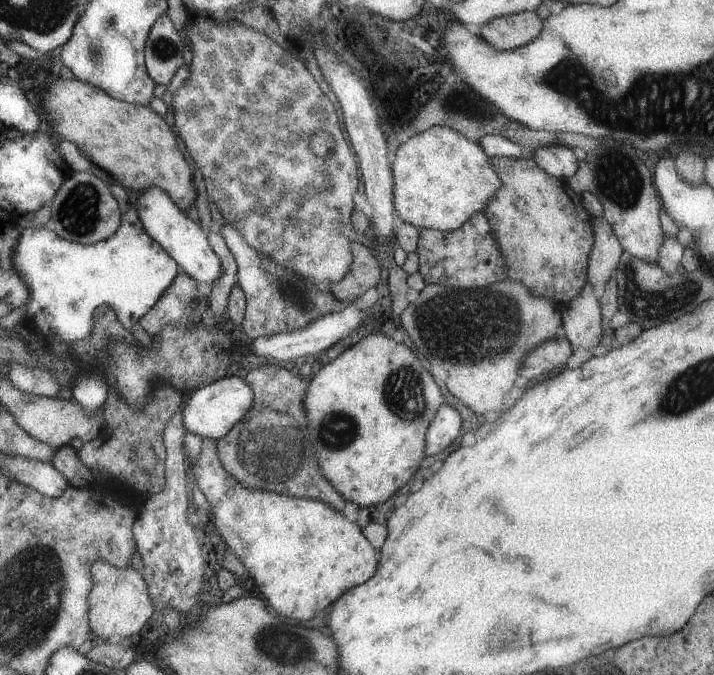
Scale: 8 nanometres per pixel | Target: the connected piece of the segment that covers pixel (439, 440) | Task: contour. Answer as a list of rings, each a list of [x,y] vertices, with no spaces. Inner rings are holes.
[[[449,404],[440,408],[435,418],[436,422],[432,422],[432,430],[428,430],[427,436],[427,452],[430,459],[453,444],[464,424],[460,412]]]

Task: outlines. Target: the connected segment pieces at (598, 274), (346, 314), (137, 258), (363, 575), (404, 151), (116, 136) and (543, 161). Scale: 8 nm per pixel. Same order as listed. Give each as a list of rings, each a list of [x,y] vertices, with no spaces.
[[[602,216],[593,217],[593,222],[596,222],[596,246],[591,250],[587,280],[595,288],[595,295],[601,297],[624,251],[612,226]]]
[[[350,306],[342,312],[334,312],[326,314],[321,318],[316,318],[311,325],[304,326],[299,330],[292,330],[288,333],[272,334],[271,337],[260,337],[254,340],[254,355],[263,356],[267,359],[275,358],[276,360],[285,363],[290,360],[296,361],[300,357],[309,355],[320,355],[324,350],[328,350],[332,344],[336,344],[337,340],[342,340],[346,336],[360,328],[364,322],[370,319],[370,312],[362,310],[362,308],[354,308]]]
[[[130,203],[124,212],[123,226],[120,226],[119,231],[113,237],[92,245],[80,245],[62,239],[49,225],[23,230],[15,252],[14,264],[24,282],[31,288],[26,315],[29,321],[33,322],[36,335],[45,342],[48,340],[47,345],[56,343],[56,340],[62,340],[67,345],[88,338],[94,328],[94,318],[100,304],[110,306],[122,326],[130,330],[163,297],[168,286],[178,277],[179,266],[175,259],[144,231],[138,208],[134,208]]]
[[[203,439],[200,456],[194,462],[196,482],[212,506],[209,514],[216,532],[248,569],[257,594],[276,615],[300,622],[310,620],[328,604],[334,604],[344,596],[347,590],[375,576],[379,566],[375,547],[366,536],[362,536],[362,530],[356,524],[342,516],[342,511],[316,499],[290,498],[277,492],[248,490],[232,475],[226,474],[227,467],[219,457],[217,445],[215,440]]]
[[[434,126],[400,144],[392,171],[395,172],[397,217],[401,222],[414,224],[420,229],[446,232],[460,229],[474,214],[488,206],[503,185],[501,176],[491,162],[491,156],[487,155],[481,144],[446,126]]]
[[[56,78],[56,80],[52,80],[50,88],[38,96],[42,98],[42,106],[44,106],[46,114],[52,113],[52,130],[58,134],[58,137],[74,143],[82,155],[85,155],[94,164],[96,164],[96,156],[98,156],[98,166],[108,172],[104,175],[114,183],[124,188],[130,188],[130,190],[136,190],[136,192],[146,192],[151,189],[150,186],[160,188],[171,196],[171,199],[178,204],[182,211],[184,208],[188,208],[194,200],[197,200],[196,182],[192,180],[190,166],[178,148],[178,140],[176,140],[174,132],[164,122],[164,118],[158,116],[149,106],[138,106],[114,99],[100,87],[76,79]]]
[[[567,145],[544,146],[535,151],[533,160],[547,174],[568,180],[570,177],[575,177],[579,170],[578,162],[576,162],[578,156],[574,156],[572,150]]]

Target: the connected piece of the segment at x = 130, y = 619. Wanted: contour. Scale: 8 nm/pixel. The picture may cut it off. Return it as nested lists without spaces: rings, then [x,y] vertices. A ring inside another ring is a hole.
[[[100,558],[91,567],[91,576],[94,579],[94,589],[90,595],[90,616],[94,636],[103,639],[110,636],[134,637],[149,624],[148,620],[154,612],[153,598],[150,598],[147,580],[142,578],[140,572],[136,572],[132,566],[119,568],[116,564]]]

